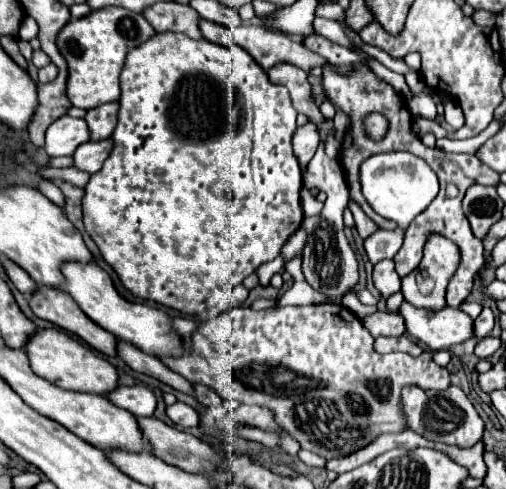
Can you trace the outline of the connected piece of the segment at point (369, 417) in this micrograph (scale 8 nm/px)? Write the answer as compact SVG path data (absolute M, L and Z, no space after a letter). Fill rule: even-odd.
M341 304L285 306L261 312L251 308L231 308L219 318L203 322L191 336L183 338L183 346L181 356L161 358L169 370L181 374L191 384L209 386L223 400L271 408L275 416L279 416L279 424L291 432L301 448L311 450L325 460L347 456L367 446L383 432L405 430L399 410L403 386L419 386L423 390L445 390L451 386L447 368L435 364L431 350L425 350L417 358L405 352L377 354L373 350L373 336L361 320Z

